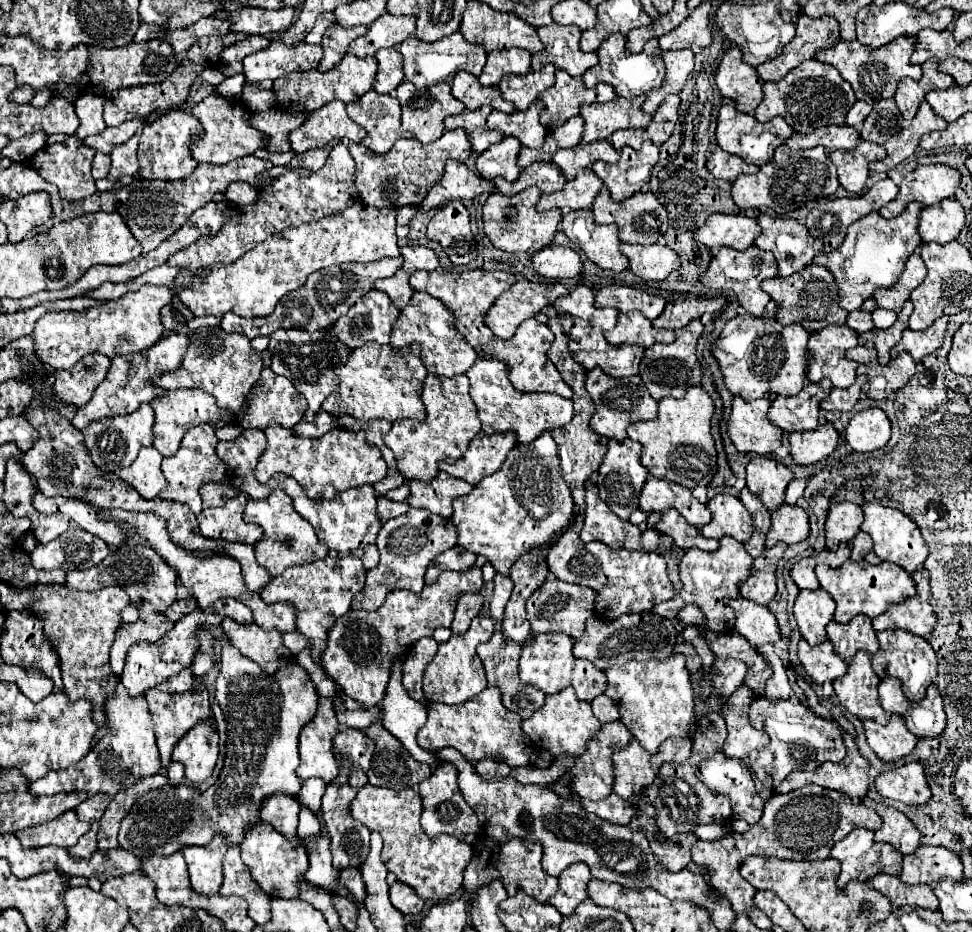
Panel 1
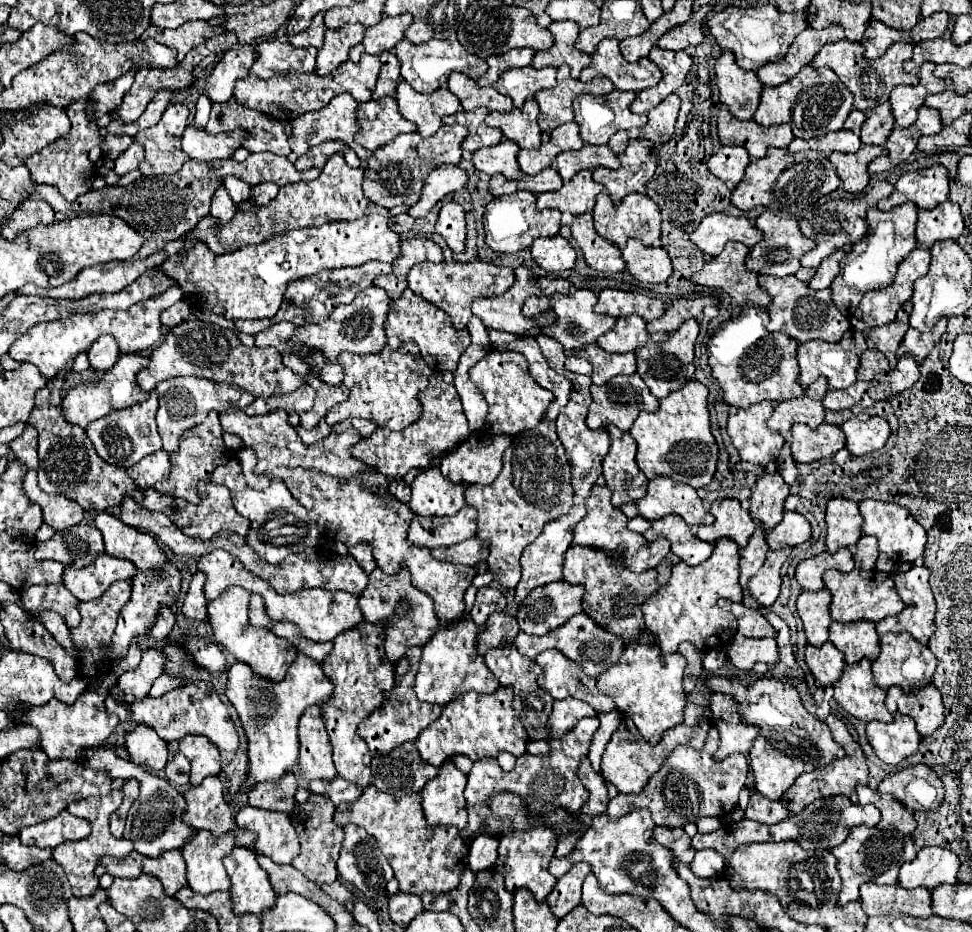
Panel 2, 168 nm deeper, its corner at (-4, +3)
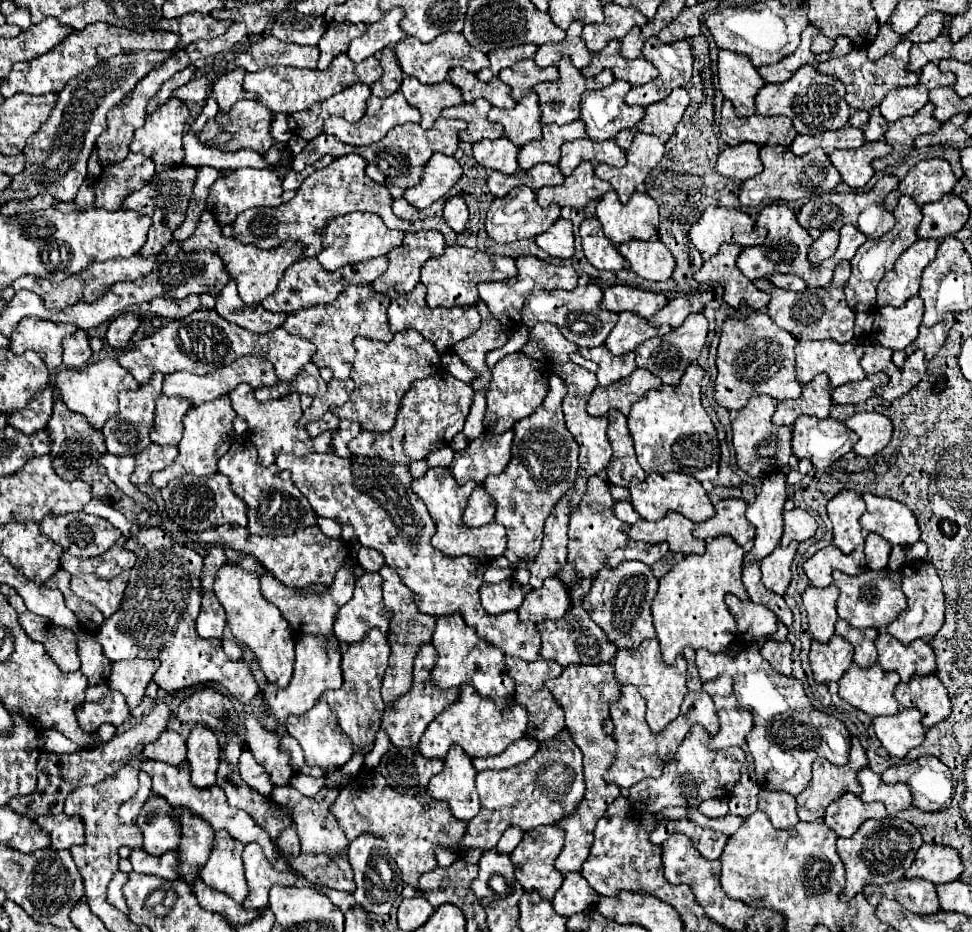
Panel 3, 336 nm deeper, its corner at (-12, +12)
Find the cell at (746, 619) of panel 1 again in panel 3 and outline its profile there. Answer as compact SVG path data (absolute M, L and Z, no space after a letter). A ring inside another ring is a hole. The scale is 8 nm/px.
M732 594L724 598L730 614L736 618L738 624L738 640L740 642L762 642L776 632L776 614L764 606L756 606L750 600L742 602Z

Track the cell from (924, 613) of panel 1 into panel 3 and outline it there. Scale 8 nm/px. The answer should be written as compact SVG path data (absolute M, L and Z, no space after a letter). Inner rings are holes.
M928 560L906 562L900 568L900 574L902 574L902 592L906 594L908 608L904 612L900 612L898 618L892 624L888 624L886 630L888 630L888 634L892 634L902 644L910 644L914 640L930 642L936 636L936 632L942 628L942 624L944 624L944 592L942 592L942 582L940 582L936 570L932 568L932 564Z

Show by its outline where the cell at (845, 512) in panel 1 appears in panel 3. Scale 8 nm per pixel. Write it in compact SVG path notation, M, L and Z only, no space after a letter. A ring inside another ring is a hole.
M842 490L828 502L828 518L834 528L834 546L844 554L854 552L864 544L864 534L858 524L864 514L864 500L854 490Z

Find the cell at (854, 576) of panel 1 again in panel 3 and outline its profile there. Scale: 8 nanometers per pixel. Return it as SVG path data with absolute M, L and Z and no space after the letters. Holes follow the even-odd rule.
M868 570L860 576L844 576L842 572L834 572L834 584L840 590L838 598L838 616L846 620L854 628L886 628L888 622L892 622L898 612L906 608L906 596L900 590L900 574L892 570L874 572Z

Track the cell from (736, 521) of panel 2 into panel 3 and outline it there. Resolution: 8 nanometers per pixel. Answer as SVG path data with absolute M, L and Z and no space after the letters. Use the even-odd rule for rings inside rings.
M740 498L720 500L714 506L716 516L712 520L696 524L692 536L700 538L700 540L710 540L710 538L728 534L728 536L734 538L736 544L746 546L754 538L754 526L744 516L746 506L748 504L744 500L740 500Z

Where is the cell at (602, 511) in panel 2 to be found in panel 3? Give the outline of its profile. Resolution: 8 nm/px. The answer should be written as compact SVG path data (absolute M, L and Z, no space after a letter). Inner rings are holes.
M592 476L586 484L586 494L582 496L580 504L576 506L576 510L570 512L570 522L568 522L568 562L556 572L558 580L562 580L562 584L568 588L570 594L570 602L572 606L582 600L590 588L592 588L592 580L596 578L598 570L602 570L602 566L610 566L616 568L618 564L626 562L626 560L638 560L644 562L648 566L652 566L654 562L658 562L666 552L668 546L666 544L644 544L644 542L636 542L630 536L626 536L622 532L622 528L628 528L624 522L616 520L616 516L612 516L612 496L608 492L608 484L598 478Z

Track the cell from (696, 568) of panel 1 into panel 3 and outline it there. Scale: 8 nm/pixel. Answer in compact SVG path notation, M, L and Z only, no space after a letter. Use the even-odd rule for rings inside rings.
M720 536L712 540L712 544L706 542L702 556L686 556L660 578L658 594L652 602L652 616L666 664L674 664L686 646L720 652L736 640L736 620L732 620L728 608L724 608L724 596L736 594L740 600L748 600L742 584L742 560L744 550L730 536Z

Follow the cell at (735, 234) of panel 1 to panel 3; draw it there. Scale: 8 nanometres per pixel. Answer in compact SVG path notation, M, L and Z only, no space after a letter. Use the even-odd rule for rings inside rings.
M708 206L700 220L690 226L688 238L698 252L712 256L724 242L734 242L744 248L758 246L766 238L766 232L744 212Z

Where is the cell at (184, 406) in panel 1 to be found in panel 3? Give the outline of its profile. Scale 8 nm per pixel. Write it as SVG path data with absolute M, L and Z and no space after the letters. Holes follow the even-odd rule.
M242 356L242 358L234 360L232 364L220 368L220 370L216 370L212 374L206 374L206 376L196 376L196 374L190 374L190 372L174 372L174 374L168 374L164 378L162 392L166 396L182 396L182 398L188 398L192 404L202 404L202 402L216 400L216 398L228 394L238 384L250 384L252 388L258 388L258 386L272 386L276 382L278 382L278 378L276 378L274 366L268 360L256 358L256 356Z

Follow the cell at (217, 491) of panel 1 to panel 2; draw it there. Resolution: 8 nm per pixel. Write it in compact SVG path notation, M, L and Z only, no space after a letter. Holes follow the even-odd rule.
M230 459L226 465L218 467L212 477L212 483L225 485L232 494L236 511L245 518L250 519L250 533L246 537L246 543L268 563L276 565L284 561L290 553L306 551L308 547L320 545L320 533L314 523L306 519L306 509L292 497L284 481L274 479L272 485L263 491L255 491L245 484L243 471L236 459Z

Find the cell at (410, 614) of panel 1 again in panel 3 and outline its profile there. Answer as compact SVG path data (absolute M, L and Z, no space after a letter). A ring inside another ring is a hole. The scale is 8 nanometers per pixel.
M376 628L364 636L360 644L350 644L348 650L342 654L342 672L344 672L344 684L338 690L328 690L324 694L330 710L338 716L342 730L352 738L354 748L362 748L370 744L380 730L382 714L384 714L384 702L380 696L380 686L384 678L384 670L388 666L388 638L378 632Z

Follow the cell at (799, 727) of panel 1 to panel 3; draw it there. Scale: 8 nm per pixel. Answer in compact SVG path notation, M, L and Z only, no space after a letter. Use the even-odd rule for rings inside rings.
M744 644L734 656L698 650L696 666L702 682L708 682L724 672L734 678L734 694L738 702L754 716L754 726L746 736L746 744L762 788L798 796L808 784L810 766L816 758L826 756L826 760L836 766L844 766L848 762L850 732L846 730L844 722L816 710L808 700L802 682L792 676L780 676L760 656L758 644Z

